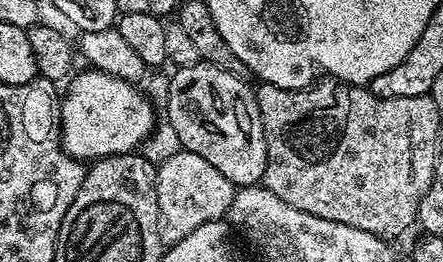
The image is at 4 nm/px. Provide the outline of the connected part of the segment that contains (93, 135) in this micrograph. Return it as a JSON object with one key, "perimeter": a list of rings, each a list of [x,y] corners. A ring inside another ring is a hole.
{"perimeter":[[[93,68],[87,72],[77,72],[67,82],[68,94],[65,97],[63,94],[59,102],[62,147],[71,157],[84,163],[139,150],[158,124],[157,110],[152,102],[141,90],[140,93],[136,90],[139,88],[133,82]]]}

